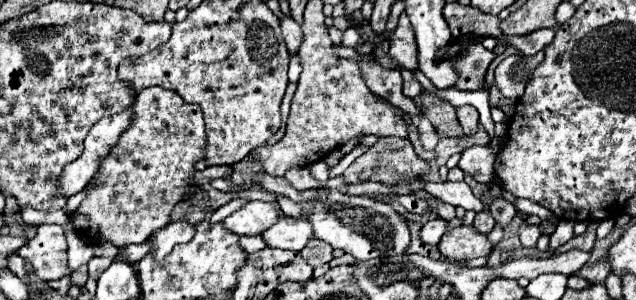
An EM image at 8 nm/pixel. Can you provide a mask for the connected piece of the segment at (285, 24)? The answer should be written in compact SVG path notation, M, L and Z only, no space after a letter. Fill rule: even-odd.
M280 16L280 30L282 30L282 36L284 36L284 42L290 50L290 54L296 54L298 48L300 48L300 42L302 42L302 28L298 22L294 22L294 18L290 16Z

